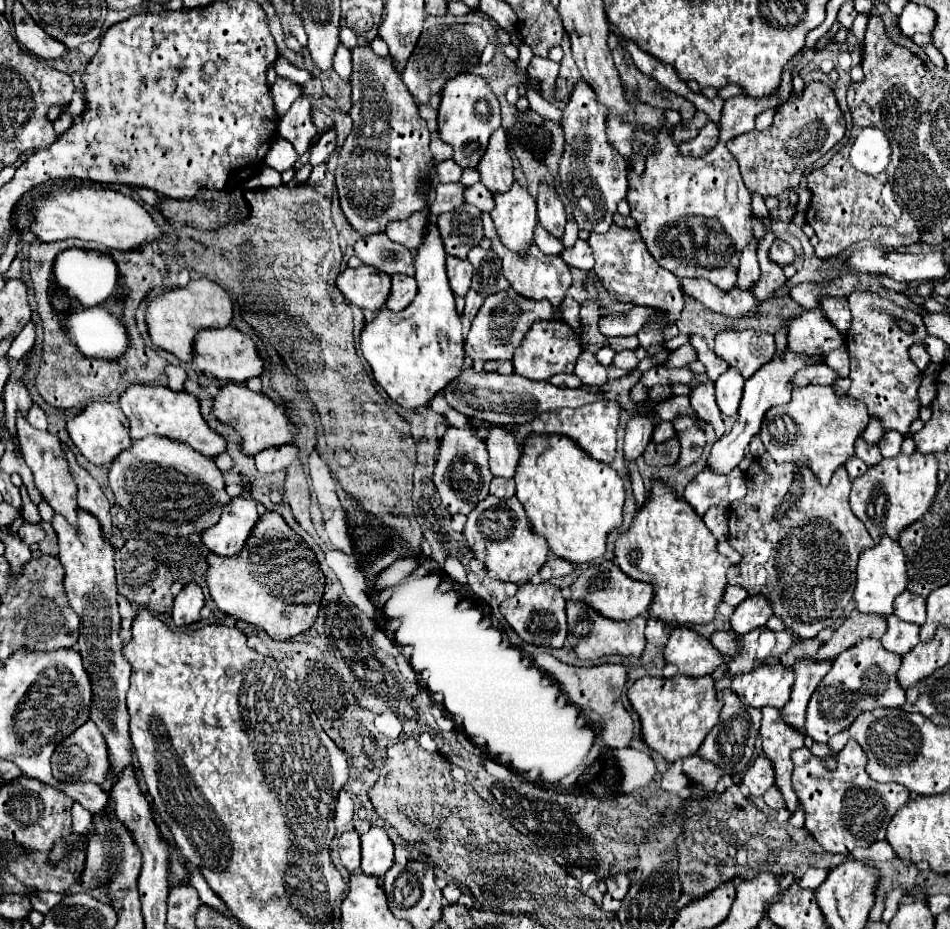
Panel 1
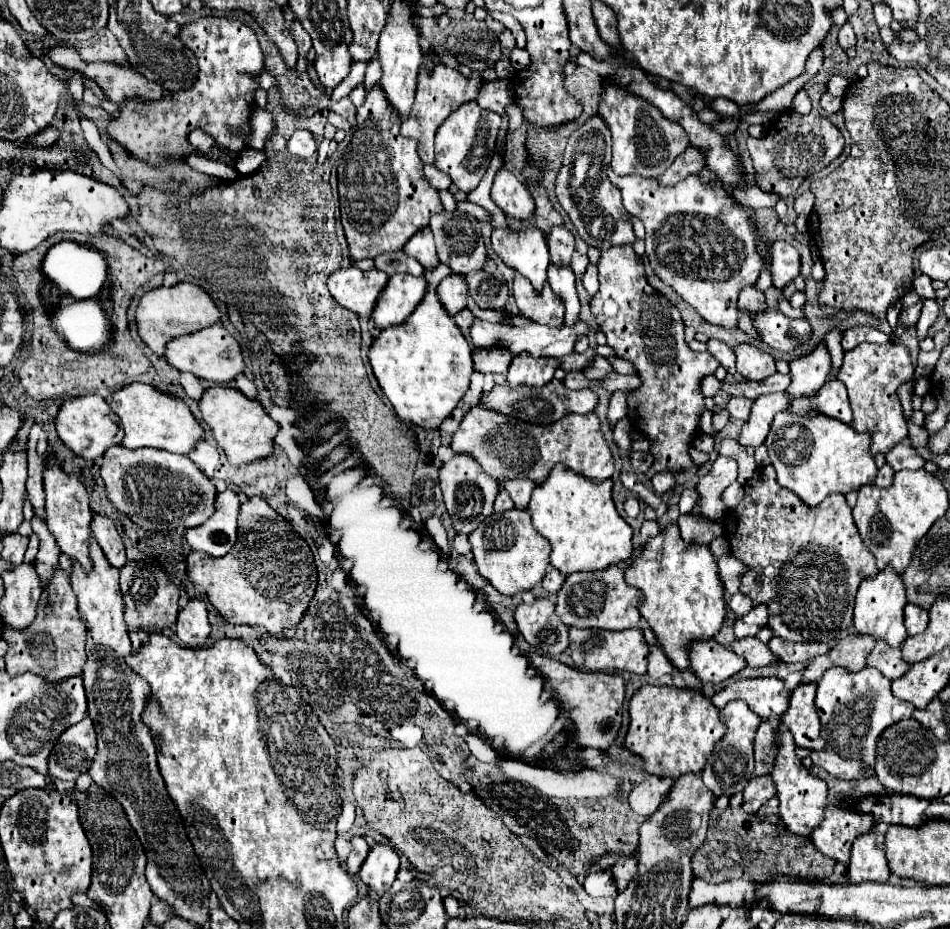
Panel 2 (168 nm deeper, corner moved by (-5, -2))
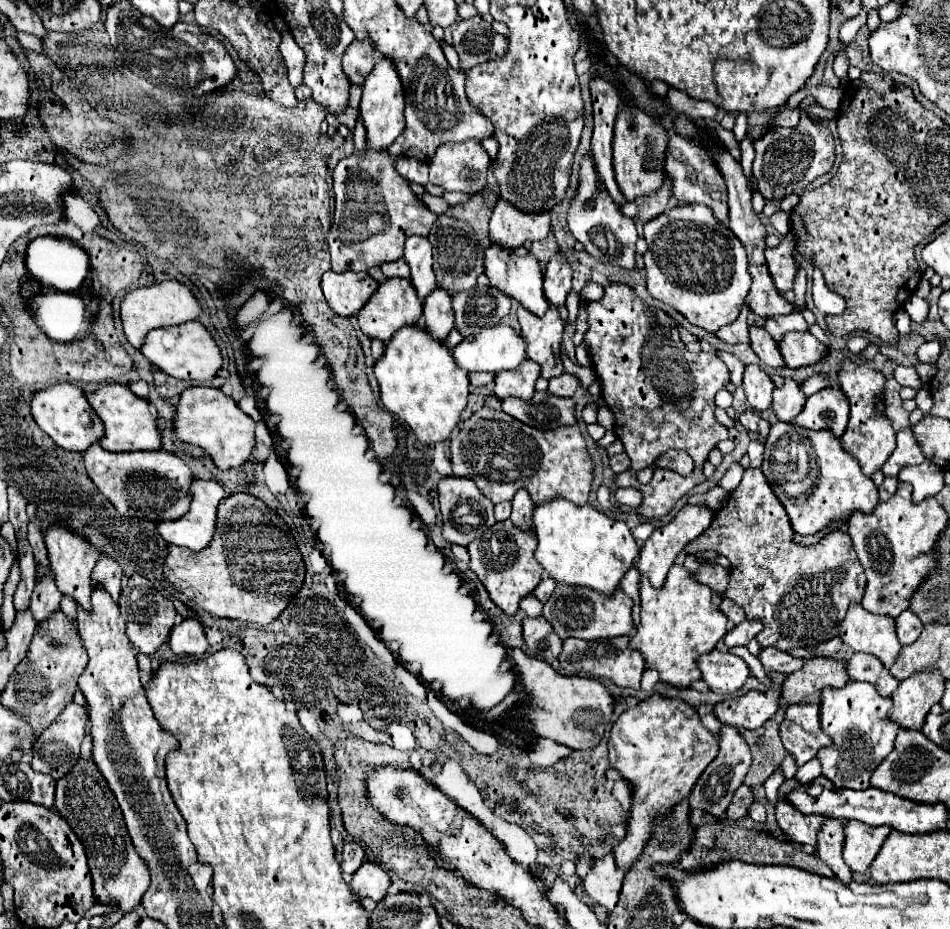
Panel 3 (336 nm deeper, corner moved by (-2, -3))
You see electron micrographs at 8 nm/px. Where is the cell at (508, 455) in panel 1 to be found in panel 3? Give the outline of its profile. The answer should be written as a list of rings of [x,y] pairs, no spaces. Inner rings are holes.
[[[519,490],[513,498],[513,512],[511,512],[511,522],[523,530],[529,530],[531,524],[531,512],[533,512],[533,500],[527,490]]]

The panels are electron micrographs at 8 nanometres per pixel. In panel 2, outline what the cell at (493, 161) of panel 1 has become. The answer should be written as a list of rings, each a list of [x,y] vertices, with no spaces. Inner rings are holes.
[[[504,167],[496,173],[492,185],[492,201],[504,211],[506,217],[516,221],[528,221],[534,217],[536,205],[530,191]]]

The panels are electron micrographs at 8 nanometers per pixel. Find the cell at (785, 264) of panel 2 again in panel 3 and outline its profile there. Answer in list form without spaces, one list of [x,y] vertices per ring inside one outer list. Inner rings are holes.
[[[791,231],[783,238],[783,242],[777,248],[765,250],[767,266],[769,266],[771,278],[775,282],[775,288],[779,292],[789,290],[791,282],[795,278],[797,266],[795,266],[795,260],[793,260],[793,250],[795,250],[795,236]]]

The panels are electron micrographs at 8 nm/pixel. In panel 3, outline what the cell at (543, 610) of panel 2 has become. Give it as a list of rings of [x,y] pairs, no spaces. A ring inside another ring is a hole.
[[[525,618],[523,620],[523,638],[531,656],[541,660],[555,660],[561,652],[561,638],[553,632],[547,618]]]

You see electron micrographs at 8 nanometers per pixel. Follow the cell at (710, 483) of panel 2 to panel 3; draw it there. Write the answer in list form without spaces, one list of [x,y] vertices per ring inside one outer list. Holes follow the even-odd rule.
[[[685,504],[685,506],[677,512],[677,516],[673,518],[673,522],[669,522],[665,528],[657,528],[657,530],[647,538],[647,542],[645,542],[643,548],[641,548],[639,560],[637,560],[637,570],[639,570],[641,574],[647,574],[649,580],[651,580],[651,584],[653,584],[655,588],[661,588],[661,584],[663,584],[663,580],[665,580],[665,576],[667,576],[667,570],[673,566],[677,554],[685,548],[685,544],[689,544],[689,542],[693,542],[695,538],[699,538],[699,536],[711,526],[713,518],[715,518],[715,512],[713,512],[709,506],[705,506],[705,504],[697,504],[697,506]]]

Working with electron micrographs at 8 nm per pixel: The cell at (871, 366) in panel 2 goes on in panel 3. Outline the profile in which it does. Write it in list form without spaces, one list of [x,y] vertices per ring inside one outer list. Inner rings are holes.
[[[843,358],[839,364],[837,378],[843,394],[849,398],[849,404],[851,404],[849,426],[841,436],[843,446],[847,446],[847,452],[859,458],[863,474],[871,476],[875,470],[879,470],[885,464],[885,460],[895,450],[895,430],[891,426],[891,420],[877,410],[877,400],[885,392],[885,376],[863,362],[853,362],[851,358]]]

